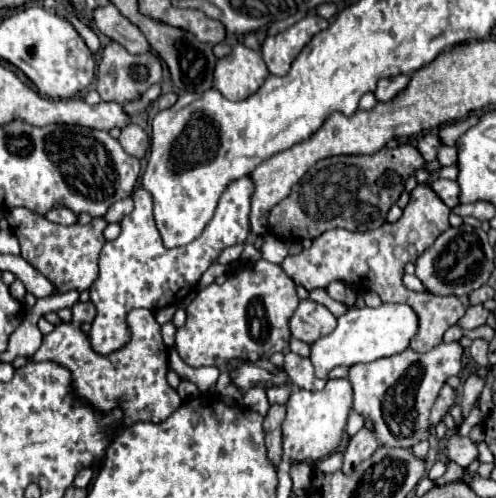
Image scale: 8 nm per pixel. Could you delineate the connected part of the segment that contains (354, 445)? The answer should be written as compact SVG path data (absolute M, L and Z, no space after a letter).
M361 428L351 440L349 440L349 446L345 450L345 456L343 456L343 472L345 474L351 474L353 468L357 464L361 464L363 460L367 460L375 450L377 450L377 440L373 438L373 432L371 430L365 430Z

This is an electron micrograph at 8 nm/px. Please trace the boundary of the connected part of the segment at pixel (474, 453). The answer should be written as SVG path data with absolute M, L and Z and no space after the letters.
M453 432L453 436L449 436L443 442L443 450L447 452L449 460L461 464L463 468L467 468L473 460L479 458L477 442L473 442L471 438L461 438L461 436L457 436L457 432Z

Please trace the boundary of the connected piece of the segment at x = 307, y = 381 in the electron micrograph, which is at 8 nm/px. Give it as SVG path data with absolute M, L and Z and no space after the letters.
M287 352L285 354L285 364L283 368L287 370L291 382L299 388L305 388L305 390L323 390L327 380L323 378L317 378L315 376L315 368L311 364L309 358L301 358L293 352Z

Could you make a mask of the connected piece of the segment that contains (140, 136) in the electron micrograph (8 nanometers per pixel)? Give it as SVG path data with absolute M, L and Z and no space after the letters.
M129 124L121 130L121 136L119 136L119 144L123 146L123 150L135 158L143 158L147 148L149 148L149 136L147 132L137 126L137 124Z

